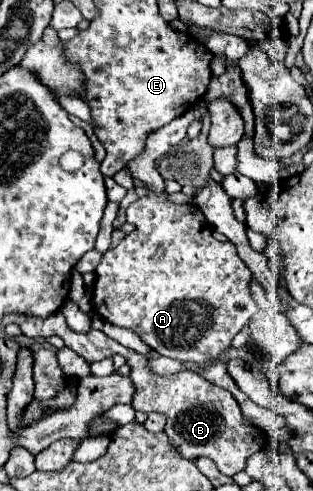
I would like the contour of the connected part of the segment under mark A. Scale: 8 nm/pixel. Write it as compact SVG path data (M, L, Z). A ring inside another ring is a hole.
M206 104L196 112L186 112L166 126L148 134L142 154L128 162L128 170L140 180L148 196L138 198L126 210L128 222L134 224L134 232L120 240L116 248L104 252L98 268L96 268L96 286L92 296L92 308L96 308L98 316L112 322L114 326L134 330L152 350L160 356L168 356L180 362L198 362L204 364L208 360L216 360L226 348L230 348L234 336L242 330L242 326L258 312L258 304L250 292L250 270L238 258L238 252L232 242L218 242L212 236L212 226L208 226L206 218L202 218L202 210L188 204L174 204L164 192L164 178L156 170L156 160L176 146L186 136L186 128L192 120L200 120L208 112Z

